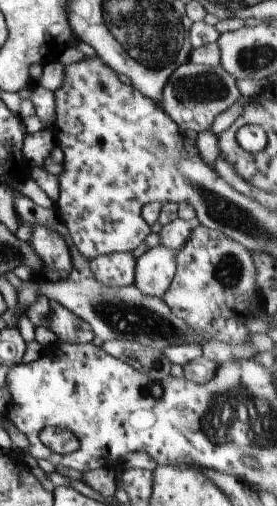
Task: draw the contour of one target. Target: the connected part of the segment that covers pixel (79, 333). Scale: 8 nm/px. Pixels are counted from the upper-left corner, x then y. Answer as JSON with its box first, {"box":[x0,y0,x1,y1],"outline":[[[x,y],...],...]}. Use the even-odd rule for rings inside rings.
{"box":[48,299,94,344],"outline":[[[54,299],[49,301],[52,317],[48,322],[48,328],[58,337],[58,341],[68,342],[69,344],[85,344],[94,339],[94,331],[90,329],[88,323],[82,321],[72,311],[62,307],[58,301],[54,301]]]}

